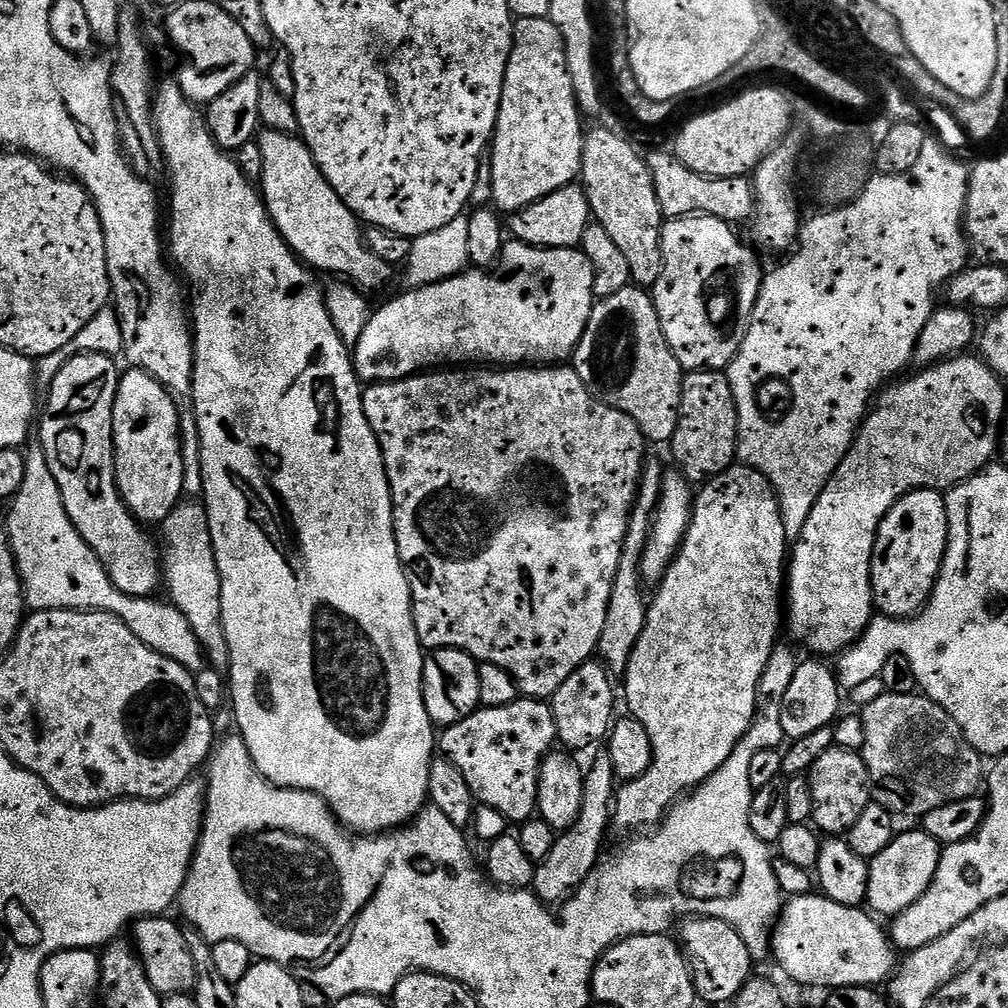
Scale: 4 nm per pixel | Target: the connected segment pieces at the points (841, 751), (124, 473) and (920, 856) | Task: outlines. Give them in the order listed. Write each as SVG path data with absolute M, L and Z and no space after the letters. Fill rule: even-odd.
M835 746L828 748L806 773L806 779L810 786L810 798L813 799L811 823L817 833L828 838L840 838L847 834L854 822L858 822L858 814L862 814L872 800L868 771L860 752Z
M129 367L120 377L112 415L112 437L116 451L116 481L120 483L120 497L137 520L145 525L159 525L181 503L184 491L184 459L180 449L180 418L182 412L172 393L141 368Z
M922 830L904 832L901 836L900 833L893 835L890 846L871 857L868 866L867 907L877 917L895 918L902 910L918 902L918 898L922 898L922 894L926 894L926 890L932 885L941 851L942 845Z

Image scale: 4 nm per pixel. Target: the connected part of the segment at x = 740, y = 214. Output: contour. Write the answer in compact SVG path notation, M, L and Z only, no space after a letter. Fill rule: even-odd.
M671 151L647 153L646 159L654 182L654 190L658 194L658 206L665 217L713 216L733 226L739 225L739 220L748 222L753 219L757 209L756 190L748 176L718 178L690 172Z

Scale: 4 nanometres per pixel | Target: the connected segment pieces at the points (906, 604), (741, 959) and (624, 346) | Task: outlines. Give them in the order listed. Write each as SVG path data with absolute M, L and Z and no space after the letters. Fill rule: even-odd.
M919 488L916 492L907 492L884 515L872 551L872 602L883 615L889 618L911 618L932 597L932 588L940 576L948 545L948 511L944 502L945 497L937 489Z
M709 916L685 919L679 928L678 943L684 959L688 961L688 968L692 971L697 997L703 1003L705 1000L708 1004L731 1005L742 986L753 975L754 961L746 942L742 942L739 934L726 922Z
M629 286L618 290L618 294L597 299L576 347L575 360L574 370L592 395L634 418L645 441L671 441L680 417L684 372L662 334L651 291Z

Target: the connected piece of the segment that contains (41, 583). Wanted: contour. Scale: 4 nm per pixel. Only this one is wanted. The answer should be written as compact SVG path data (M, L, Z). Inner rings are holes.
M39 442L29 443L24 461L26 478L22 478L22 490L18 490L18 494L10 501L12 509L8 512L6 531L8 540L12 543L12 552L16 556L16 568L20 572L20 582L24 585L27 607L37 612L45 612L51 608L75 608L77 612L109 612L122 618L122 622L126 622L126 626L130 626L134 635L142 638L142 642L146 642L150 650L178 662L187 672L201 672L206 667L204 651L198 638L194 636L194 630L190 630L190 622L186 622L186 618L177 610L175 604L163 604L160 598L127 596L122 594L122 590L108 583L107 570L100 567L100 560L94 554L94 550L81 538L74 522L70 522L66 514L62 490L58 490L58 482L54 482L54 474L50 474L44 447Z

